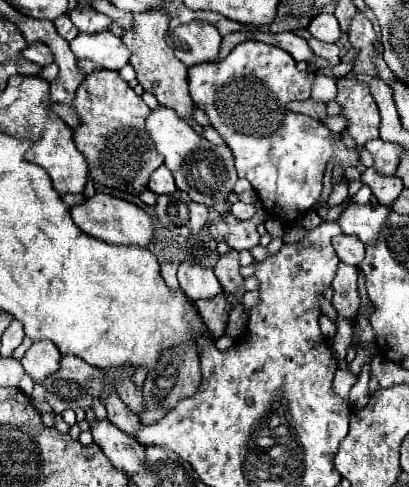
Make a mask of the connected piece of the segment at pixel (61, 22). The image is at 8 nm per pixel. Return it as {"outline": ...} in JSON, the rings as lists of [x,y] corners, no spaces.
{"outline":[[[64,14],[64,16],[60,16],[60,18],[56,18],[54,20],[54,26],[56,26],[56,32],[64,38],[64,40],[74,40],[76,36],[78,36],[78,28],[70,22],[70,18]]]}

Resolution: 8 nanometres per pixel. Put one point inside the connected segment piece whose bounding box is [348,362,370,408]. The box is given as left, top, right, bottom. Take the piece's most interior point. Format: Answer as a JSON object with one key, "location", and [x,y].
{"location":[359,394]}

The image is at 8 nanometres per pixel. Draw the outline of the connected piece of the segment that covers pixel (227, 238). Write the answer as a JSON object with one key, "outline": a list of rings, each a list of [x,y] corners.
{"outline":[[[230,212],[218,214],[208,222],[208,232],[214,240],[226,242],[234,250],[250,250],[258,246],[260,234],[256,232],[256,224],[252,220],[236,220]]]}

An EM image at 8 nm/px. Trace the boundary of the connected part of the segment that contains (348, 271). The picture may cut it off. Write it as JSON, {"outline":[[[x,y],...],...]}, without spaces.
{"outline":[[[338,264],[336,276],[332,280],[332,290],[334,290],[332,306],[336,308],[336,312],[342,318],[348,318],[350,324],[356,322],[356,314],[358,314],[358,306],[360,306],[356,278],[358,278],[358,268],[354,268],[350,264]]]}

